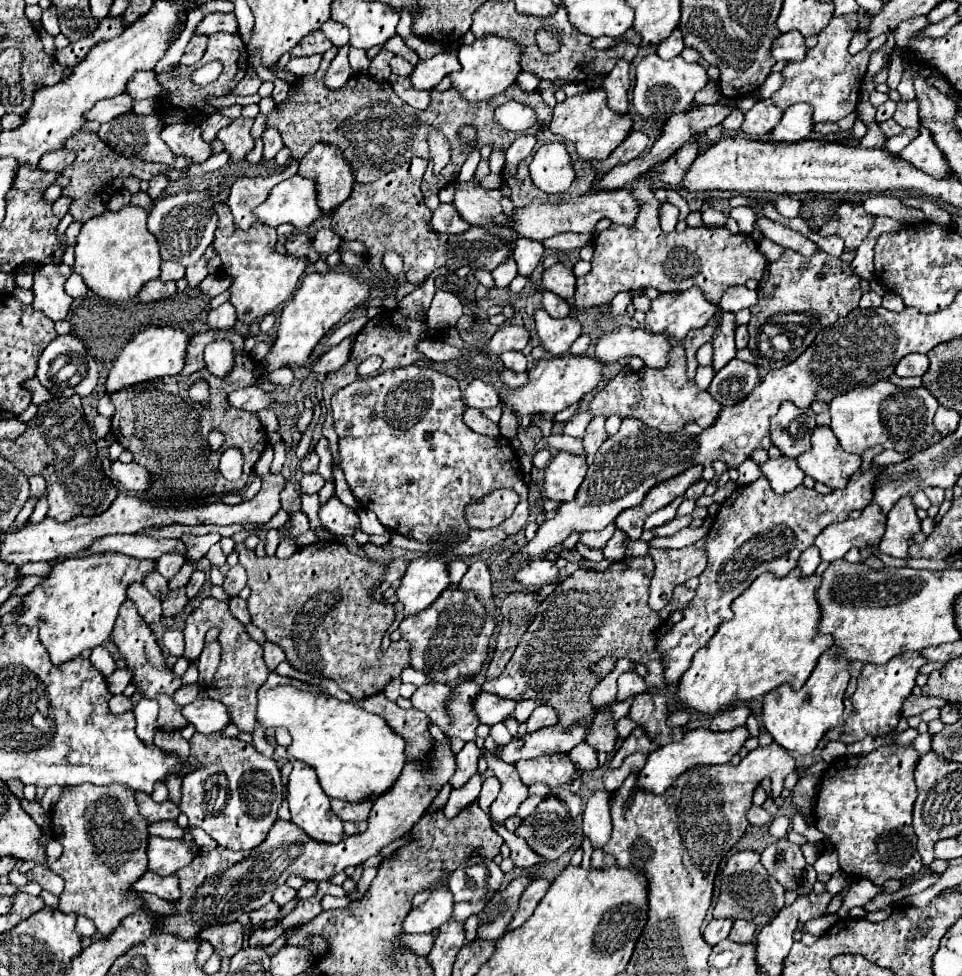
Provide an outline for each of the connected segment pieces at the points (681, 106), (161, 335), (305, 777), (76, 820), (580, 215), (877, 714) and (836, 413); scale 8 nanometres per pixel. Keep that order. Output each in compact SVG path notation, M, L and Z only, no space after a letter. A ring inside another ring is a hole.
M650 53L636 65L636 87L634 87L634 95L632 95L634 111L644 119L668 121L672 115L688 109L690 103L694 101L694 95L706 83L708 83L708 77L706 77L706 69L702 65L688 63L680 55L664 61L656 53Z
M148 327L136 333L128 341L128 345L122 349L120 357L114 361L114 367L110 369L108 379L106 379L106 393L112 395L124 387L132 387L142 381L156 379L156 377L178 375L184 367L186 345L188 345L188 335L174 327Z
M294 761L294 771L288 777L288 801L290 801L290 813L292 823L296 823L300 829L304 829L312 839L324 841L324 843L338 843L344 835L342 821L334 815L330 809L330 797L322 791L316 773L306 763Z
M120 783L112 787L80 785L64 787L62 799L52 809L52 825L56 839L64 851L50 869L66 883L58 909L62 913L76 913L92 919L96 929L110 935L120 921L136 909L144 909L142 899L128 895L130 885L146 871L146 843L148 823L140 819L132 789Z
M590 189L586 195L576 197L572 201L560 201L556 205L550 203L532 203L528 207L520 207L514 211L512 219L508 219L504 213L500 219L496 219L496 223L504 225L504 227L512 227L516 229L518 237L526 237L526 239L534 239L534 241L542 241L546 237L552 237L556 233L564 233L564 231L572 231L572 233L592 233L594 225L602 219L608 217L612 223L618 225L626 225L626 227L634 227L636 225L636 217L640 213L640 201L632 195L632 189L616 189L616 191L594 191Z
M904 653L894 659L890 659L886 665L872 667L864 665L862 673L858 677L858 687L856 693L846 699L846 709L844 709L844 729L832 729L824 735L826 741L842 741L842 743L856 743L862 741L864 737L878 737L886 735L896 729L898 719L900 719L900 707L904 699L912 693L912 687L916 685L916 675L918 669L926 663L926 659L916 653Z
M888 379L876 381L872 387L856 387L830 401L832 431L848 453L864 455L874 447L892 449L898 453L912 453L924 449L936 435L934 415L938 401L926 387L902 389Z

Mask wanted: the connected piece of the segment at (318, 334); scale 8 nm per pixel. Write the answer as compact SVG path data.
M330 271L328 275L312 273L302 279L300 289L294 293L294 297L286 303L280 315L278 333L274 339L274 345L270 353L264 357L264 369L276 371L282 367L300 369L310 363L310 355L314 347L320 343L320 339L354 307L368 299L368 281L362 277L346 275L342 271Z

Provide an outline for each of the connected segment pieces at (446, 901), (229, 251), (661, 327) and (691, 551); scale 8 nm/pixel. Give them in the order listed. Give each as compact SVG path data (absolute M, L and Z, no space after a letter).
M448 887L432 889L430 899L420 909L412 909L408 913L408 917L404 919L404 931L420 935L432 933L452 917L452 909L454 909L454 899Z
M214 203L214 211L218 215L218 227L212 247L222 259L222 271L228 277L232 277L232 285L228 289L230 293L228 301L234 305L238 319L242 323L246 325L258 323L262 317L266 317L278 305L284 305L292 297L296 283L306 269L306 259L278 253L276 229L258 221L248 231L240 231L234 225L234 217L228 211L226 203Z
M690 287L676 297L662 293L654 299L646 313L646 325L652 333L682 341L690 331L702 329L716 311L718 307L708 303L698 287Z
M695 545L683 549L653 549L649 555L654 559L654 577L650 583L648 605L654 611L666 607L672 597L672 589L690 577L698 577L706 567L704 549Z

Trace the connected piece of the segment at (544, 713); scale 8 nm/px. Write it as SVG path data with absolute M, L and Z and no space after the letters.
M540 705L540 707L536 707L536 709L532 711L532 715L528 717L526 727L528 727L528 731L532 733L532 731L538 731L538 729L542 729L542 727L556 725L556 723L558 723L556 711L554 711L552 707L544 707L544 705Z

